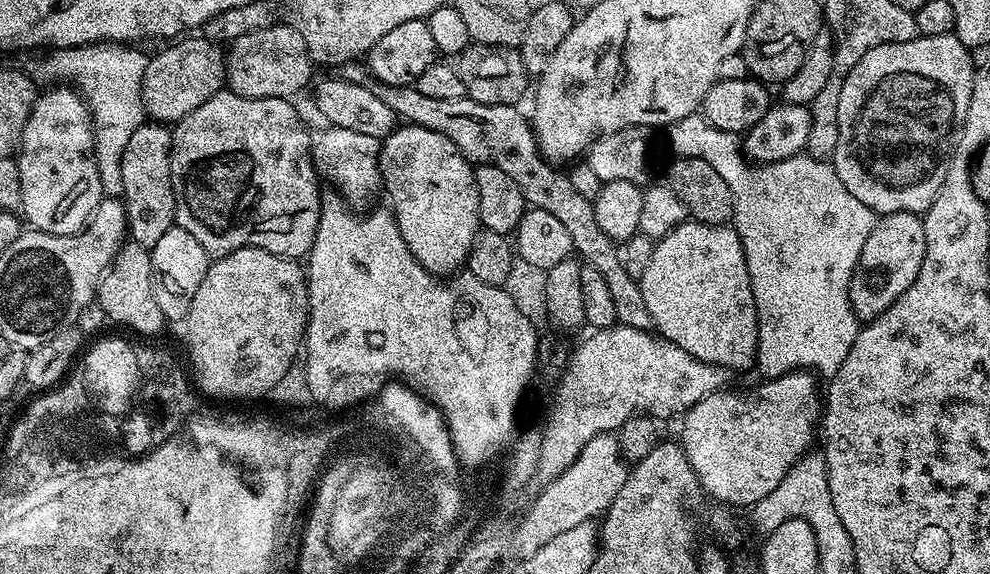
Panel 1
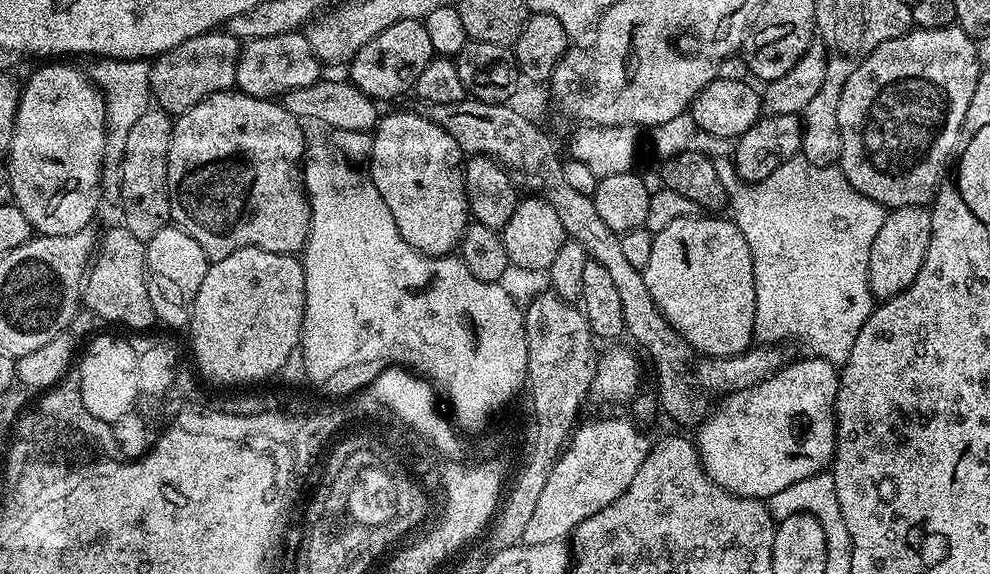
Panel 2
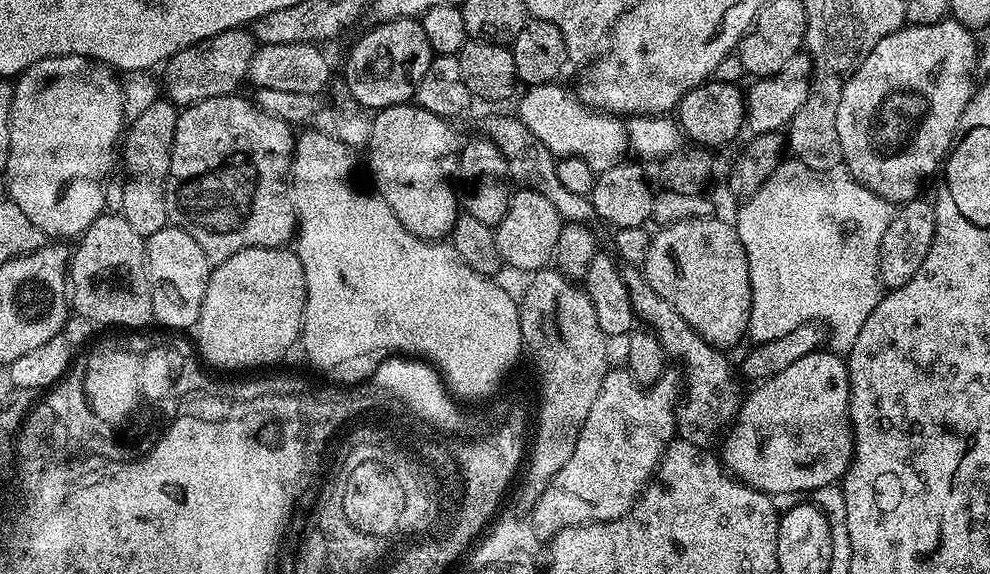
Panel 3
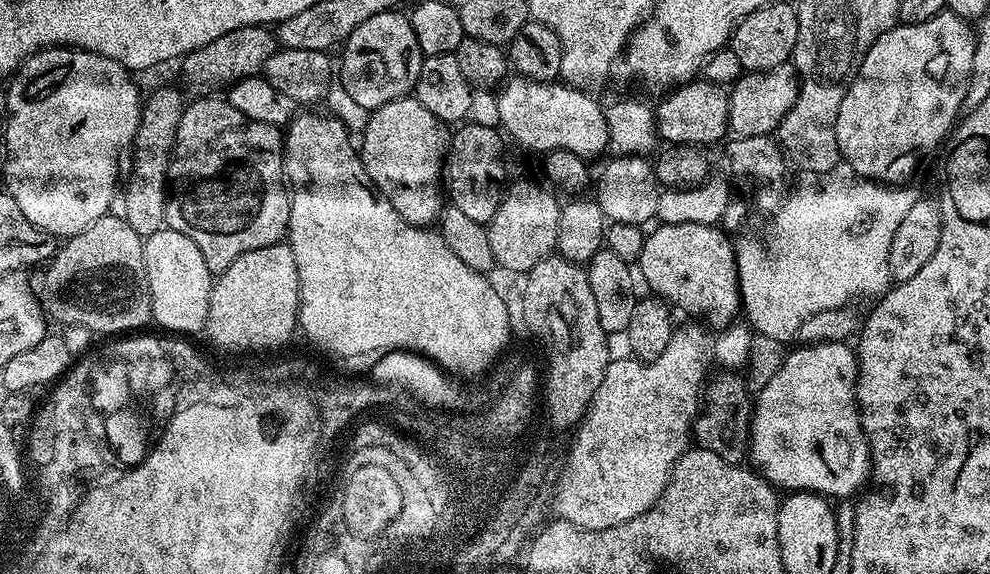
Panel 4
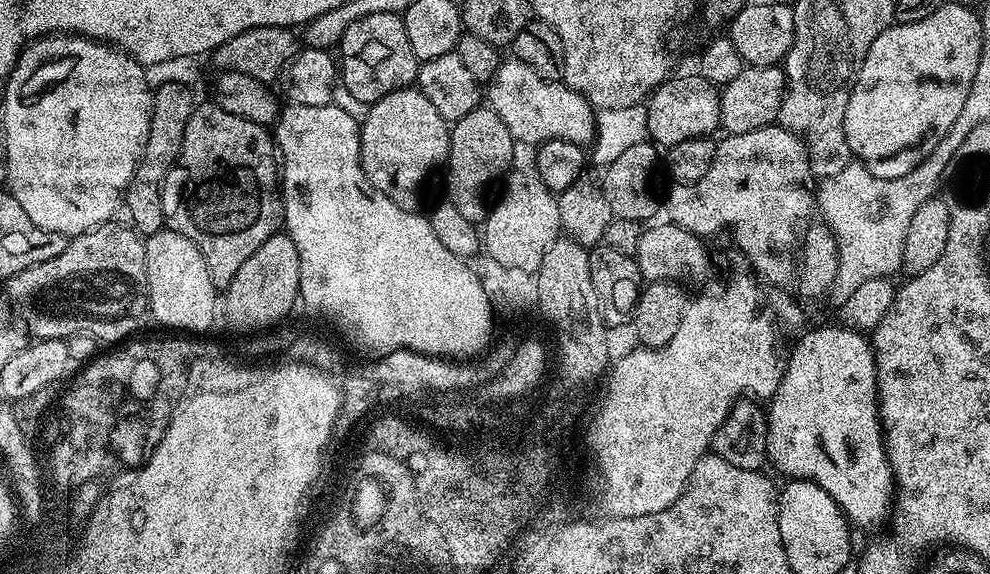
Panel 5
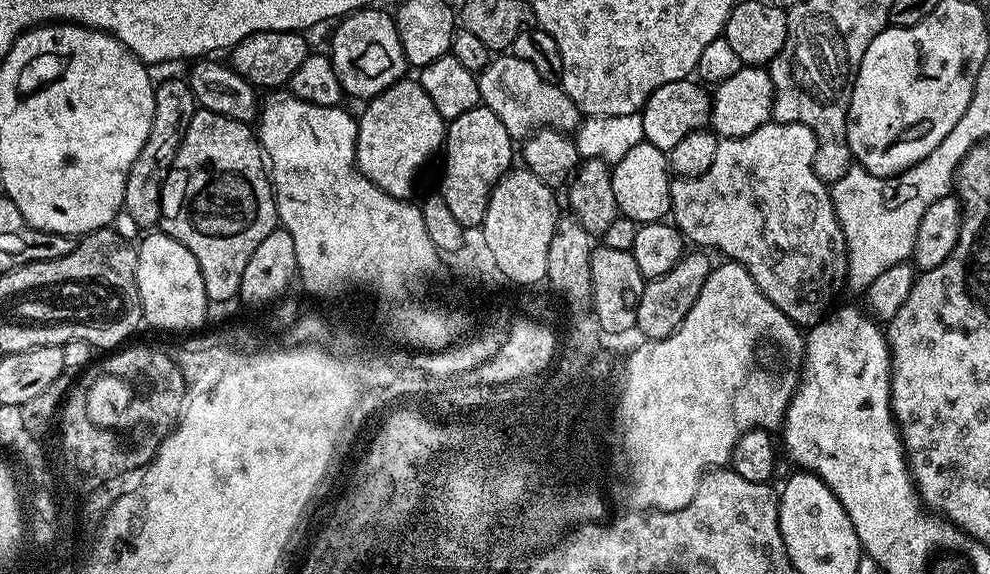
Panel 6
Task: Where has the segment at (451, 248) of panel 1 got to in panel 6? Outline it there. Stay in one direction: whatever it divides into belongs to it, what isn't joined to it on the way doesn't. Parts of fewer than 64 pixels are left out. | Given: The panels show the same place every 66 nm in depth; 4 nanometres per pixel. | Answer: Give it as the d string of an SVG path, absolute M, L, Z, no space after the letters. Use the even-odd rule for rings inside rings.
M405 78L392 84L384 92L371 97L367 101L364 113L358 116L356 125L356 165L366 178L373 180L386 194L401 198L411 197L412 183L420 172L420 167L441 151L446 135L446 121L434 110L434 102L430 102L430 94L422 90L415 79Z

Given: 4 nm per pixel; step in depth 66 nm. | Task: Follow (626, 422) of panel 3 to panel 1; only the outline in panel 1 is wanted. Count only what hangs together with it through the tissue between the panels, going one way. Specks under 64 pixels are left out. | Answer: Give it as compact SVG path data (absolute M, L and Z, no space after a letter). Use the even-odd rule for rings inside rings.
M615 435L590 438L590 442L582 446L582 454L578 454L578 458L574 458L574 462L566 466L562 474L545 483L539 504L533 508L523 528L520 528L519 536L516 536L517 548L529 556L540 548L540 544L551 542L552 536L557 533L571 530L578 526L578 522L595 521L608 509L610 502L614 502L618 490L622 490L628 470L629 465L620 453L620 444Z

